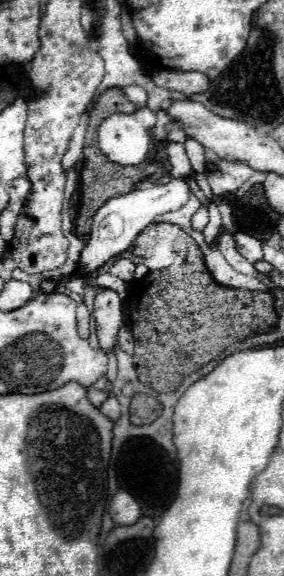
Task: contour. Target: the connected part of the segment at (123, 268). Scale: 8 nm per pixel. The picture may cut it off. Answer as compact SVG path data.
M118 260L118 262L114 262L114 266L110 268L110 274L112 276L118 276L120 280L124 280L124 282L134 282L134 270L136 270L136 264L132 262L132 260Z

